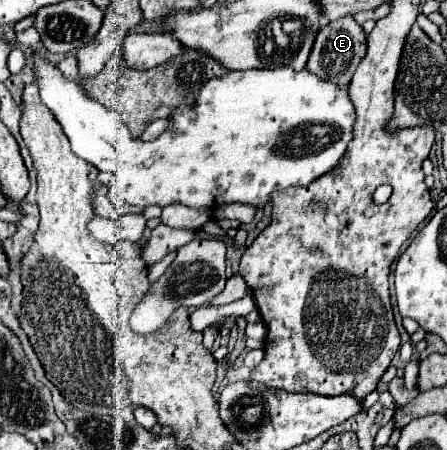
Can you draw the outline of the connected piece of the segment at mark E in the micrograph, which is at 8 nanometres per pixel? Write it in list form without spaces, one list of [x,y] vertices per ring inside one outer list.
[[[340,17],[336,21],[330,21],[328,25],[324,25],[322,33],[318,33],[306,69],[310,69],[312,73],[316,73],[318,77],[322,77],[326,81],[334,81],[336,85],[348,85],[358,63],[364,59],[364,55],[366,55],[364,29],[352,17]]]

